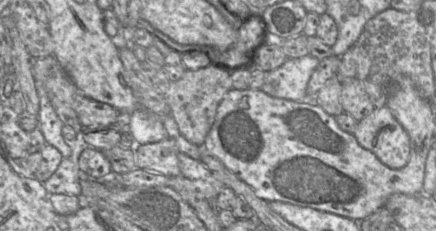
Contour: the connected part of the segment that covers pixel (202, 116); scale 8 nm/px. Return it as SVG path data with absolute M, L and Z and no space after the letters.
M216 63L198 70L187 70L177 81L170 83L163 94L181 135L191 144L202 147L214 122L218 105L232 90L230 74L236 72Z

